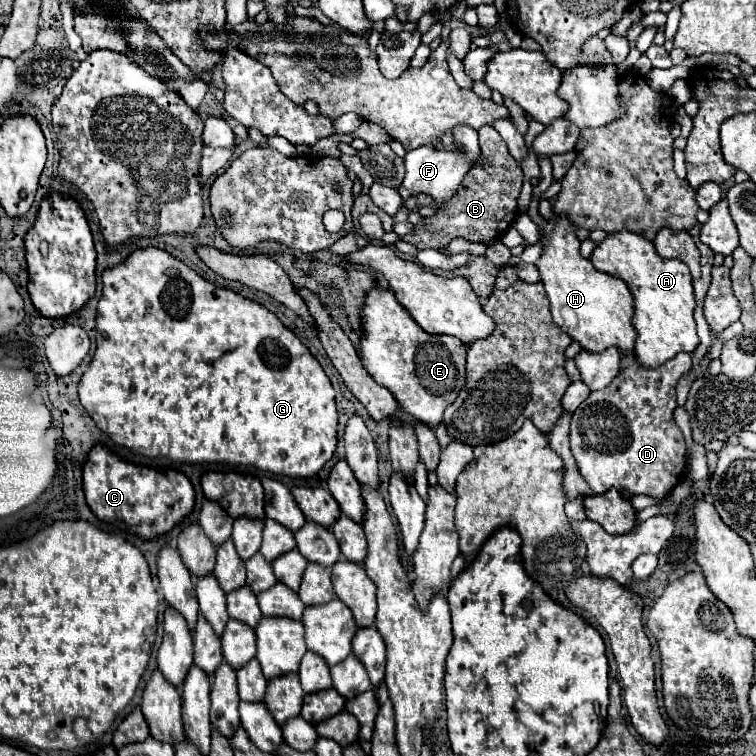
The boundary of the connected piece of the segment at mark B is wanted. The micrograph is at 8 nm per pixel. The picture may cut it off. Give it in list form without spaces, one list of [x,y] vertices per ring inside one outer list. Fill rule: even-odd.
[[[483,126],[479,130],[479,144],[481,144],[481,154],[489,158],[489,166],[485,168],[473,166],[463,178],[457,194],[453,196],[453,202],[441,206],[441,210],[435,216],[425,218],[423,226],[415,226],[415,234],[403,238],[405,242],[417,246],[417,250],[425,250],[425,248],[439,250],[457,236],[467,238],[471,242],[487,244],[489,240],[503,236],[513,226],[517,218],[517,196],[523,184],[523,170],[509,156],[503,138],[497,134],[493,126]]]

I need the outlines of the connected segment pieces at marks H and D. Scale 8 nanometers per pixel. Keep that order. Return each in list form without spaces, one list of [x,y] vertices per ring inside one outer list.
[[[561,216],[555,222],[547,222],[541,234],[545,254],[535,266],[539,268],[541,282],[549,296],[553,322],[589,352],[615,346],[623,356],[631,356],[637,332],[631,322],[635,304],[629,286],[617,276],[595,270],[595,266],[579,254],[581,242],[575,236],[575,226],[569,224],[567,218]]]
[[[687,352],[677,354],[657,368],[643,368],[641,364],[633,364],[621,370],[615,380],[599,392],[591,392],[585,402],[573,412],[571,418],[571,452],[577,462],[577,468],[589,488],[595,494],[605,492],[607,488],[621,488],[631,492],[633,496],[645,494],[653,498],[665,498],[683,478],[685,472],[685,440],[679,426],[673,420],[673,410],[677,408],[675,386],[679,378],[691,368],[691,356]]]

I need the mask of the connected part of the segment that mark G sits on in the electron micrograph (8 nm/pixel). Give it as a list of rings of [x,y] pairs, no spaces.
[[[157,248],[135,250],[123,264],[103,272],[103,296],[97,304],[97,350],[89,370],[79,382],[79,400],[97,424],[97,428],[105,432],[117,446],[147,458],[167,458],[171,462],[187,464],[221,462],[229,466],[253,466],[277,476],[311,478],[333,458],[337,450],[339,420],[335,408],[335,390],[307,346],[303,346],[301,340],[261,304],[209,284],[181,260]]]

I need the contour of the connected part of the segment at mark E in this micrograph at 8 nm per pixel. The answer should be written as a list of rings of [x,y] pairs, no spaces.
[[[373,288],[365,300],[361,362],[377,384],[391,390],[407,414],[427,426],[437,426],[443,410],[463,390],[467,348],[459,338],[425,332],[389,290]]]

